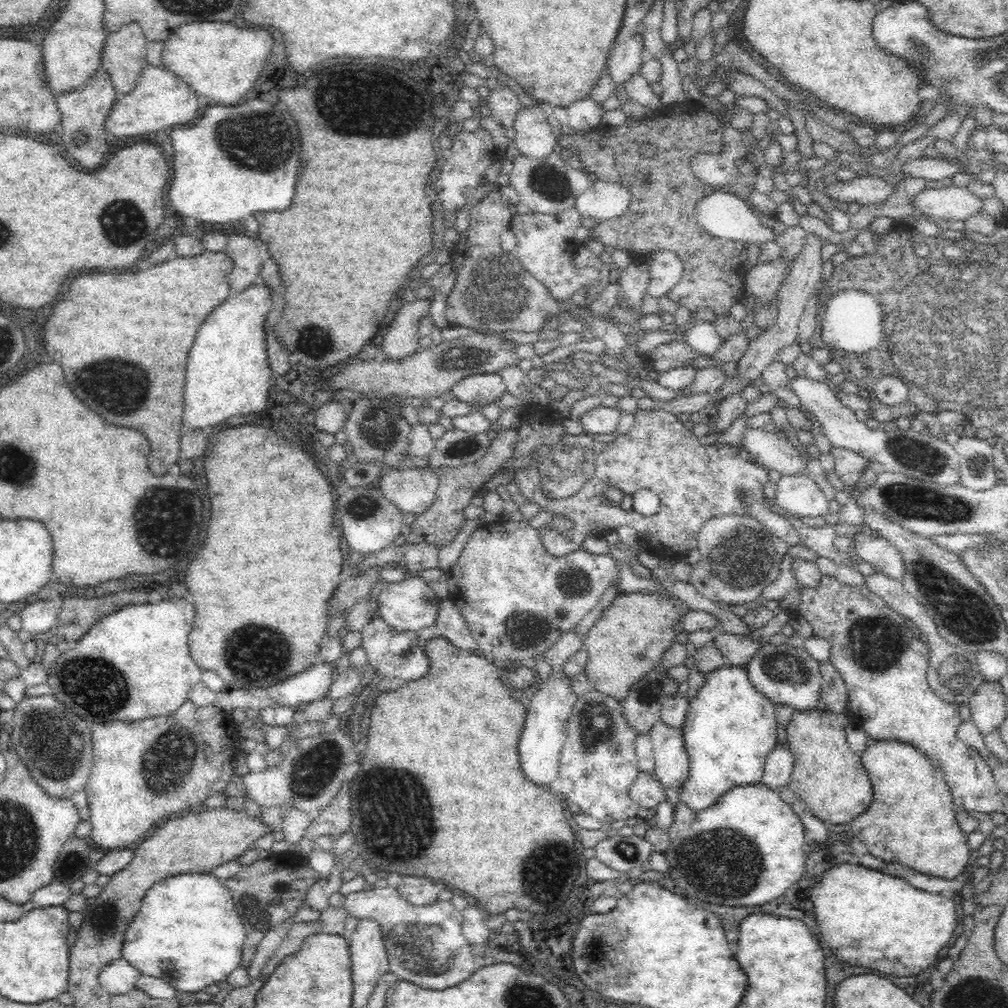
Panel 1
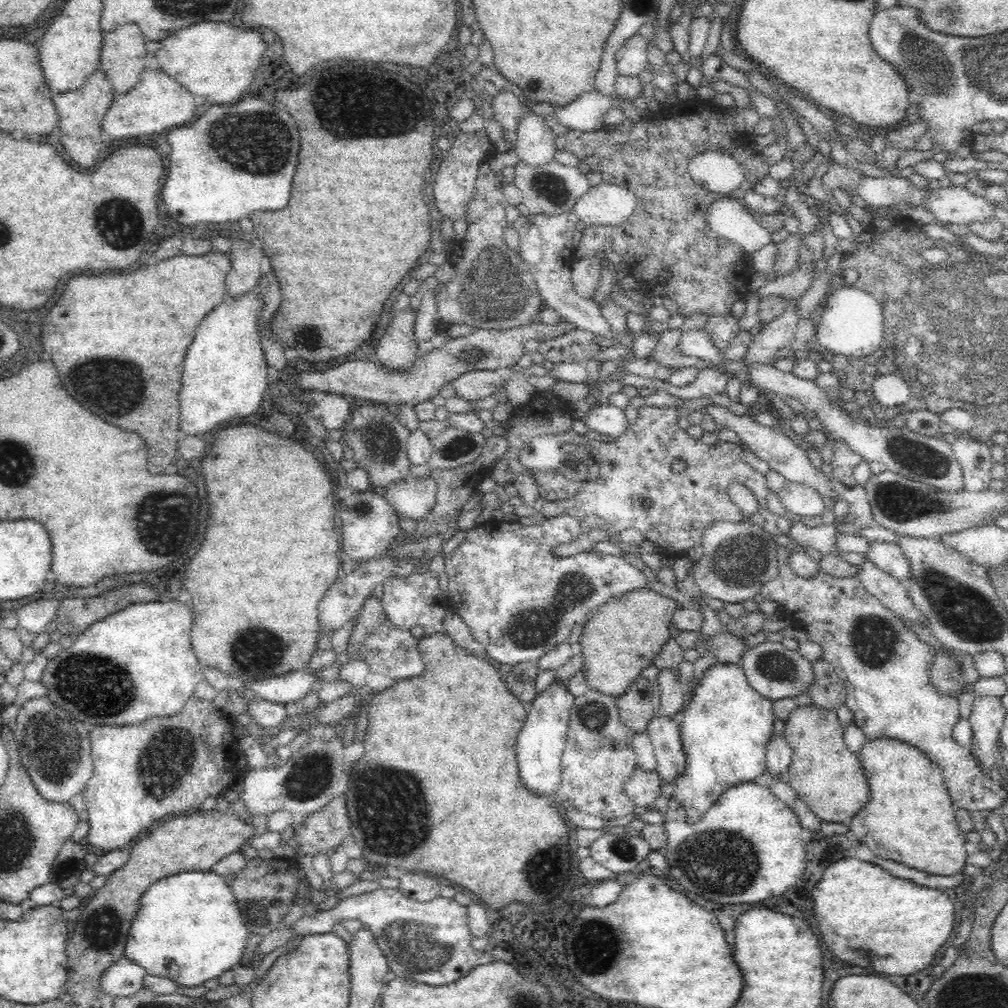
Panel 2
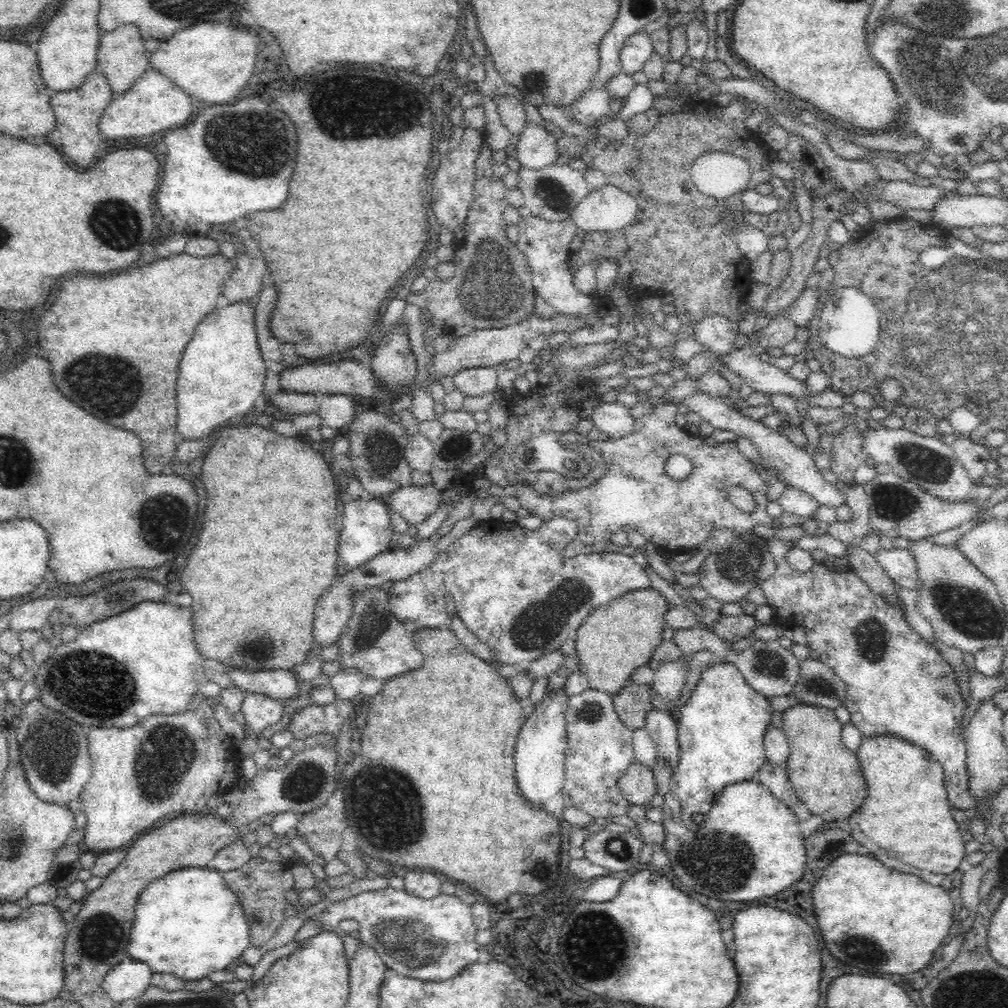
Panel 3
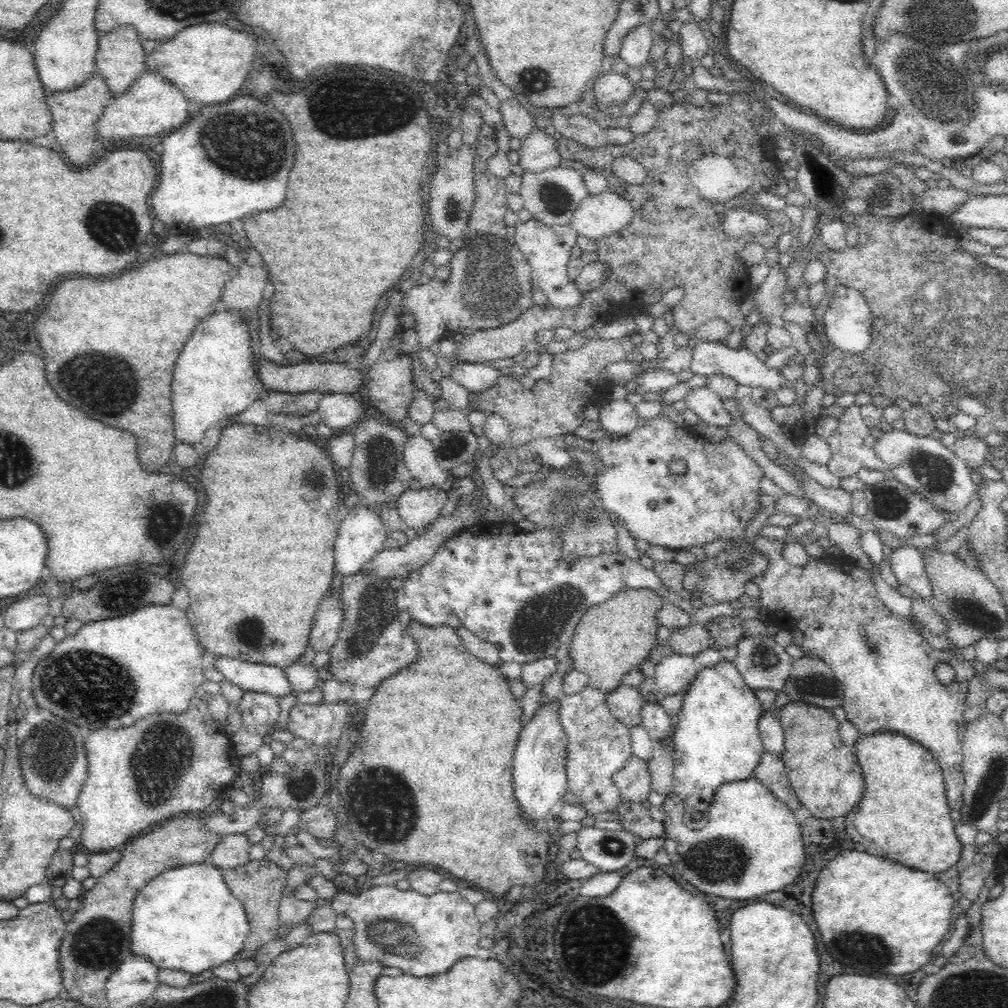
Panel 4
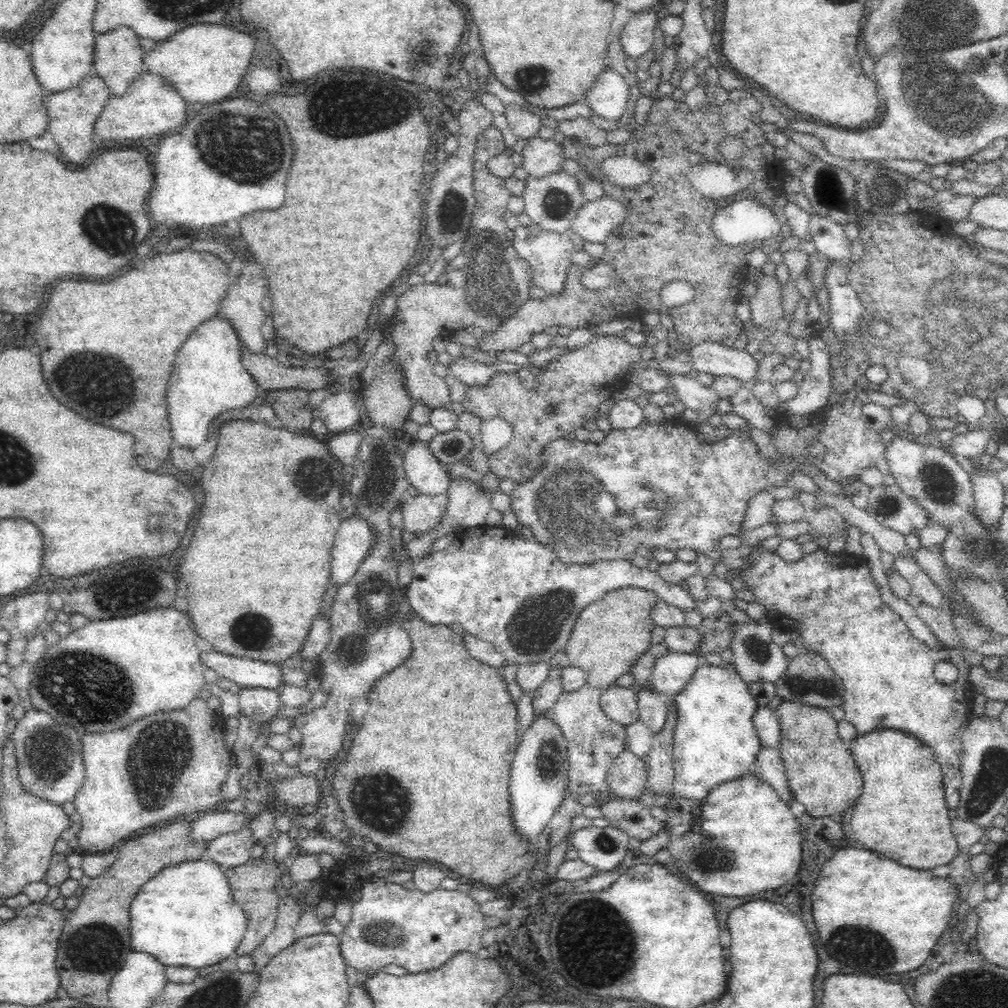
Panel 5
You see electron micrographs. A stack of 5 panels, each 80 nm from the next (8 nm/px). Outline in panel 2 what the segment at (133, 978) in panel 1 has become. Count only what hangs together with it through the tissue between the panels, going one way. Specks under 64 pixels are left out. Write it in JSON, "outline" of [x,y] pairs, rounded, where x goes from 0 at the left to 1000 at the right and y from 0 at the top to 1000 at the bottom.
{"outline":[[[123,949],[102,964],[100,980],[112,990],[131,988],[142,979],[143,967],[143,960]]]}

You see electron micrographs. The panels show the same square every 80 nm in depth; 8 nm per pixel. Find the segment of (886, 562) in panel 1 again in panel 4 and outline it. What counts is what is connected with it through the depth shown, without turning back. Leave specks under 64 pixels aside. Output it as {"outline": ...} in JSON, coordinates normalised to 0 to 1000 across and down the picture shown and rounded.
{"outline":[[[899,540],[885,547],[882,556],[885,557],[885,565],[890,577],[905,583],[909,592],[918,593],[923,597],[926,594],[926,587],[915,551],[913,544]]]}

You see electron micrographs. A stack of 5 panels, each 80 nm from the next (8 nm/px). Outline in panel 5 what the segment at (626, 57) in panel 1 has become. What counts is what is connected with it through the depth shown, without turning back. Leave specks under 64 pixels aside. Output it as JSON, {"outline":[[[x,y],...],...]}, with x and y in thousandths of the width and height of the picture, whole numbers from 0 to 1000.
{"outline":[[[641,8],[624,18],[615,35],[618,52],[622,56],[631,59],[646,51],[653,20],[651,8]]]}

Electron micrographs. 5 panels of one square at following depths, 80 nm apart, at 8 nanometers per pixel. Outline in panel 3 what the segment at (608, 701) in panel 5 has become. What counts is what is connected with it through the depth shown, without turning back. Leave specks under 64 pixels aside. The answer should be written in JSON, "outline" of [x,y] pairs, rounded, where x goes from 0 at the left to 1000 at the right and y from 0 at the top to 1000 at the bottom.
{"outline":[[[623,677],[615,687],[607,689],[609,705],[623,722],[631,724],[639,720],[641,707],[649,702],[645,696],[645,685],[647,682],[642,679]]]}

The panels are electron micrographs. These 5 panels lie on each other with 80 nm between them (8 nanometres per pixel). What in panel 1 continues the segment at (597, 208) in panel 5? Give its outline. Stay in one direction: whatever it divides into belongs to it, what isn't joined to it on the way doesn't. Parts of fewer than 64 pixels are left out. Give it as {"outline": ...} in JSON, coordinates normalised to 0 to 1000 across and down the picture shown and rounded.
{"outline":[[[592,178],[581,190],[571,195],[570,206],[577,216],[595,220],[622,211],[626,203],[626,190],[615,182]]]}

